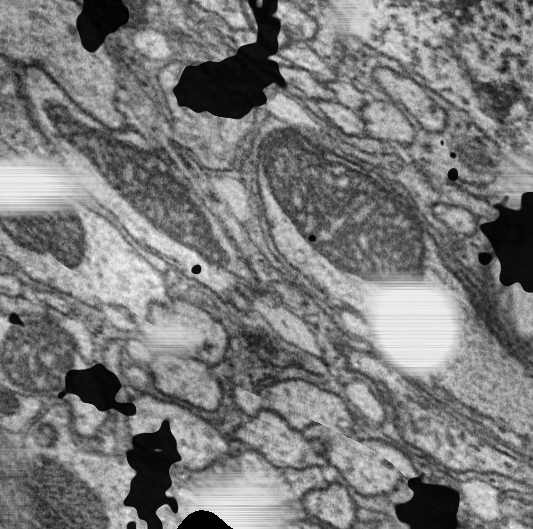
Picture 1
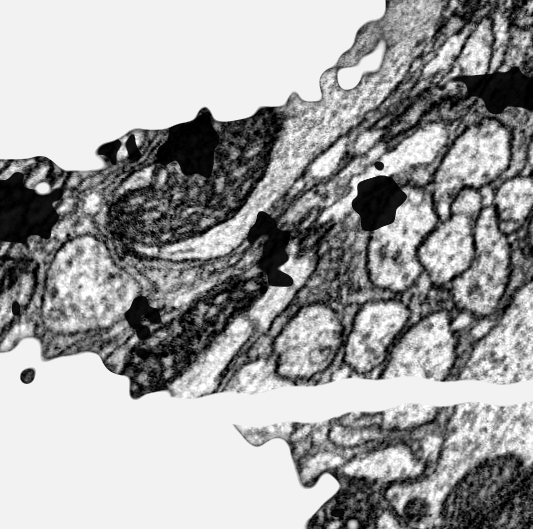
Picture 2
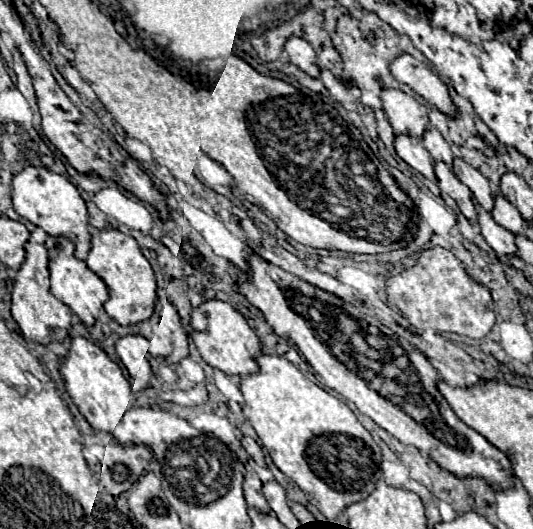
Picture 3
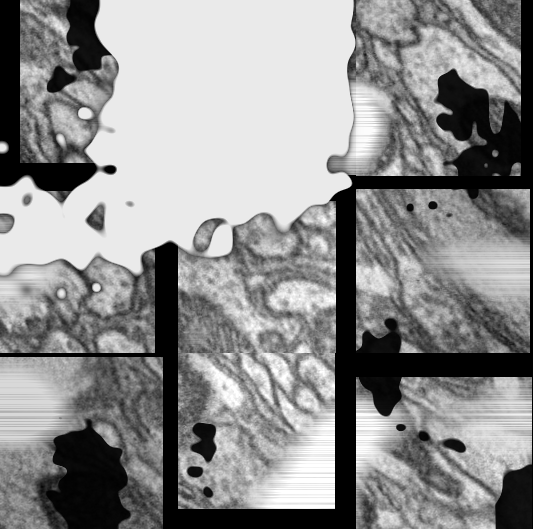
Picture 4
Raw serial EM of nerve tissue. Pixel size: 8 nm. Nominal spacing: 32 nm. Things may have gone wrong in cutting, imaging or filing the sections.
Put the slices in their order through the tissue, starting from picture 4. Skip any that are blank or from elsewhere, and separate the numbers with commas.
4, 1, 3, 2

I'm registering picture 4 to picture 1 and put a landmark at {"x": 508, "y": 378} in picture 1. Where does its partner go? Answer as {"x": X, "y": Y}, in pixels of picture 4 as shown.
{"x": 486, "y": 236}

